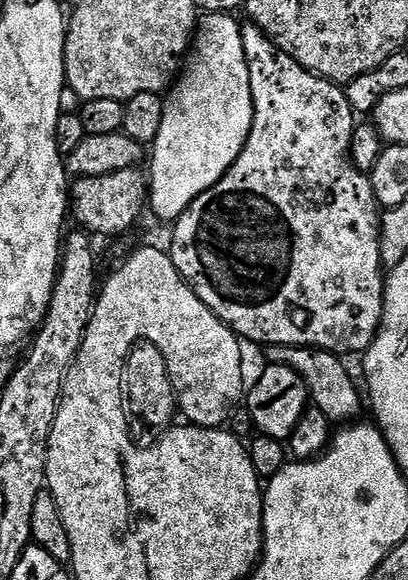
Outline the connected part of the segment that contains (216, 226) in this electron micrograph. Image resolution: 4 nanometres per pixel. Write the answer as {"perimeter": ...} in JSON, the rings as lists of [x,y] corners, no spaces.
{"perimeter":[[[246,22],[242,26],[241,36],[253,98],[251,133],[231,169],[227,169],[220,181],[202,193],[172,224],[173,244],[168,244],[167,250],[175,269],[185,278],[186,283],[242,340],[250,339],[253,343],[265,343],[269,347],[322,347],[334,353],[364,353],[375,341],[377,331],[381,328],[387,275],[381,265],[381,217],[373,192],[373,180],[366,172],[360,171],[349,157],[355,113],[338,84],[303,69],[299,61],[279,50],[253,22]]]}

